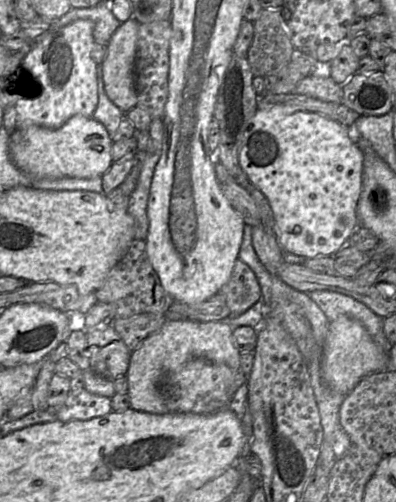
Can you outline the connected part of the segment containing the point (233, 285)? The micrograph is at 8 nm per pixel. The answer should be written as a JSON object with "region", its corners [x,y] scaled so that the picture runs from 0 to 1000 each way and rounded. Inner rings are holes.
{"region":[[[593,520],[578,560],[556,576],[583,631],[614,625],[657,600],[659,574],[636,536],[614,520]]]}

